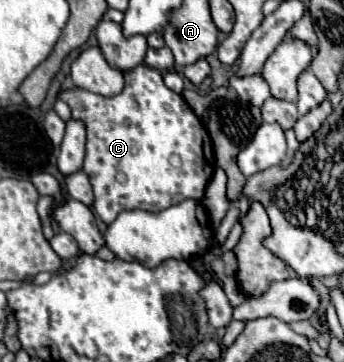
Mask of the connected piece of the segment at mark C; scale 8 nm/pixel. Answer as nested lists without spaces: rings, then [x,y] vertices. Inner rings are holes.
[[[141,63],[135,69],[125,71],[125,89],[113,97],[103,97],[79,87],[59,91],[57,97],[65,101],[71,107],[73,117],[83,121],[87,127],[85,173],[89,175],[95,193],[93,209],[103,223],[109,225],[115,221],[121,211],[147,209],[149,213],[159,213],[159,209],[167,209],[179,201],[201,199],[205,195],[205,187],[215,171],[215,155],[209,133],[185,99],[165,87],[163,75],[157,69]]]

